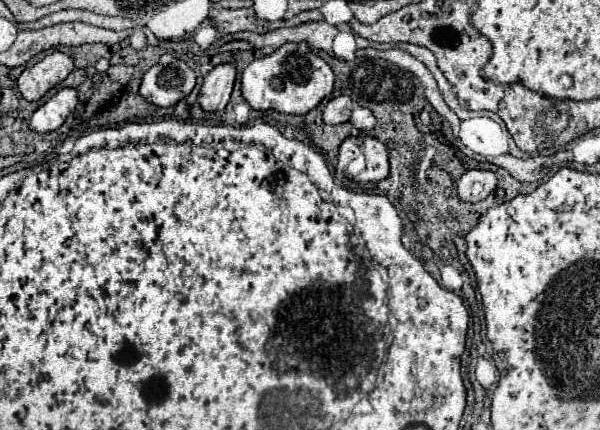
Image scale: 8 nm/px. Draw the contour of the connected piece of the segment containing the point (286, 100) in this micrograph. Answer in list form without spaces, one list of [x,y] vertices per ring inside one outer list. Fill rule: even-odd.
[[[301,41],[301,43],[285,43],[275,53],[253,61],[243,71],[241,91],[245,101],[253,109],[259,109],[259,111],[277,109],[279,113],[303,115],[315,109],[321,101],[331,97],[333,81],[335,81],[335,75],[331,67],[319,55],[315,55],[305,41]]]

